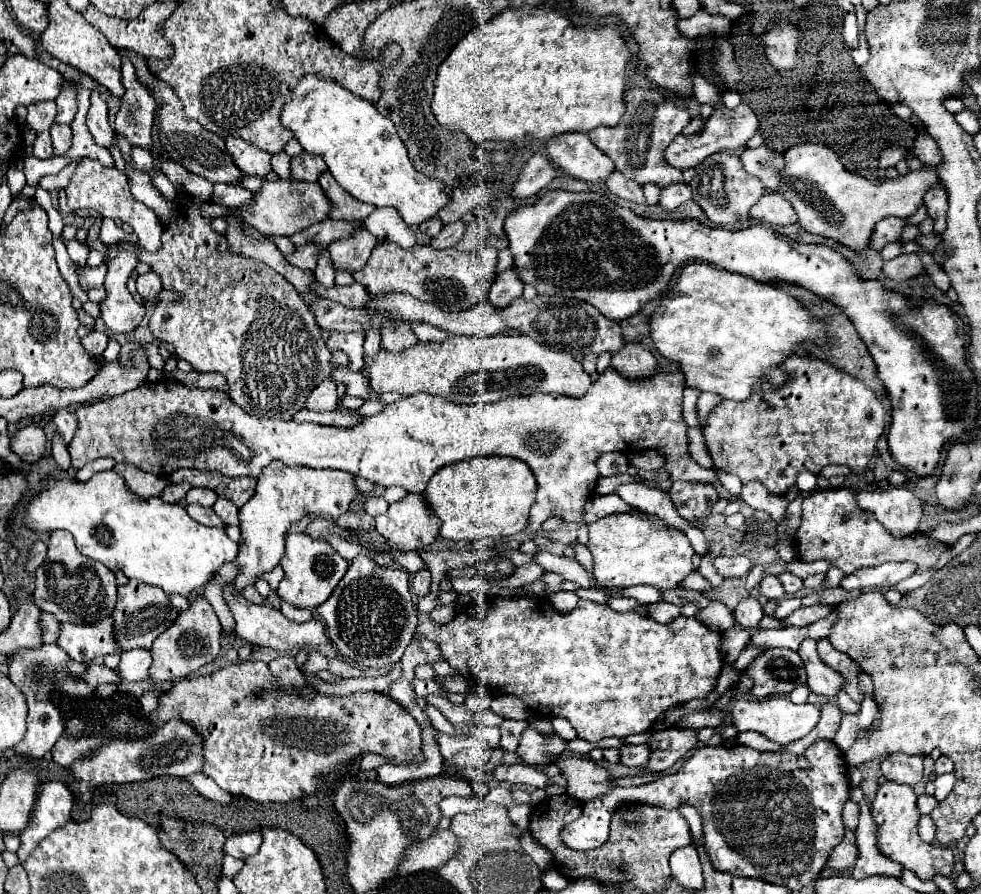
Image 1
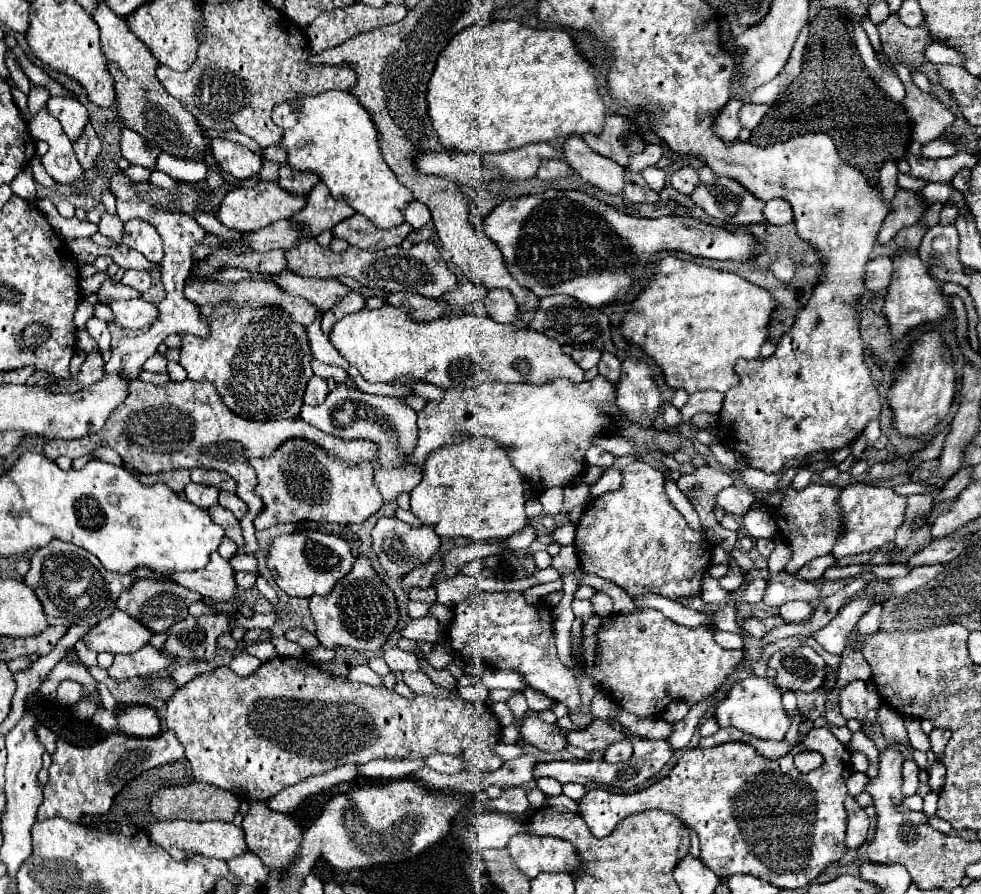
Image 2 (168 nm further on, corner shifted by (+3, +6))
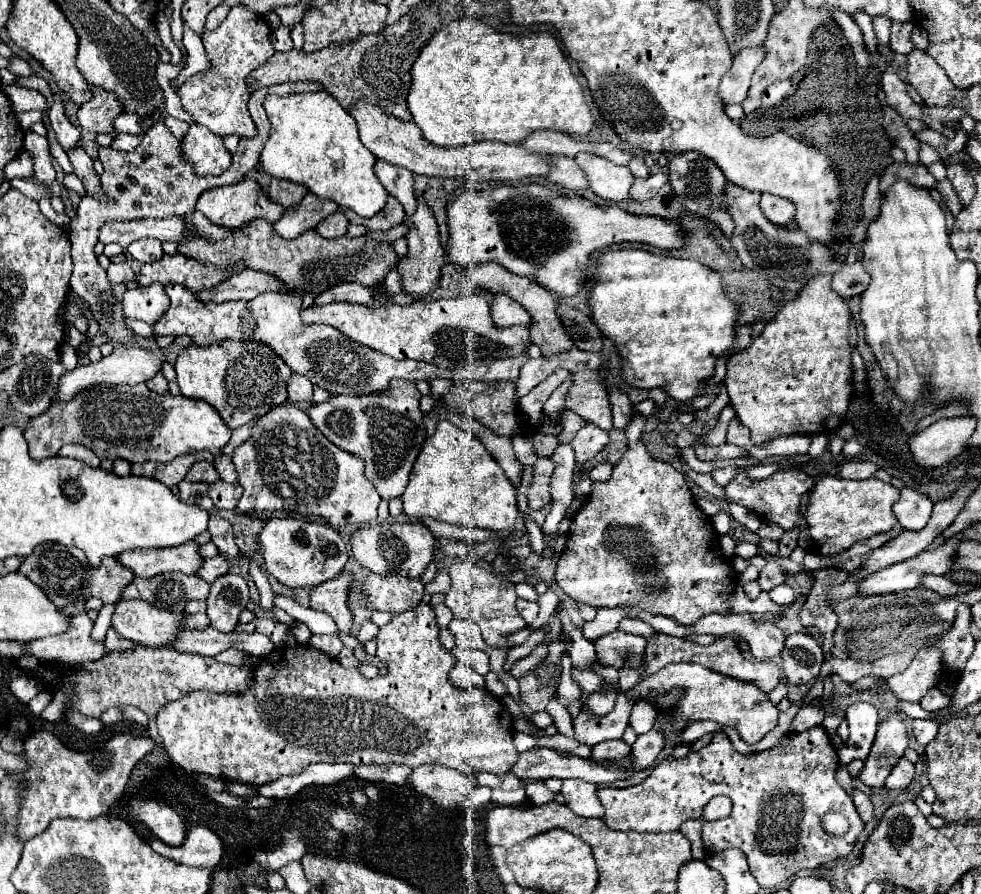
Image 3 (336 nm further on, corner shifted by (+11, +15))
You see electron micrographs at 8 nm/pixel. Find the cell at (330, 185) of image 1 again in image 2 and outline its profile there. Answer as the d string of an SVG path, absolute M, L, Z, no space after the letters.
M320 181L312 189L306 207L298 211L290 221L294 221L306 237L316 237L320 231L328 231L336 223L352 215L354 215L354 209L350 209L350 205L346 205L344 201L334 201L326 185L322 185Z

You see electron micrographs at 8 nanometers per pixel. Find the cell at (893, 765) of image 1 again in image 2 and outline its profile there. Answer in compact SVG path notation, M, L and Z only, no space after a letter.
M910 759L904 761L904 769L902 769L902 775L904 775L902 793L904 793L904 795L914 795L914 793L916 793L918 785L920 785L920 781L918 781L918 771L920 771L920 767L918 767L914 761L910 761Z

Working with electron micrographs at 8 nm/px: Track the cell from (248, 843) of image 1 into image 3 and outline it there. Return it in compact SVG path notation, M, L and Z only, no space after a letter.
M192 824L180 846L168 846L158 838L150 840L154 852L186 866L212 868L222 858L222 840L204 824Z

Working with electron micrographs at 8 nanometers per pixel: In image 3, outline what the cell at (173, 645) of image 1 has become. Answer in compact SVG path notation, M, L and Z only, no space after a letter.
M226 574L216 578L210 584L210 596L208 596L208 618L210 626L218 632L232 632L240 612L246 608L250 594L248 584L242 576Z

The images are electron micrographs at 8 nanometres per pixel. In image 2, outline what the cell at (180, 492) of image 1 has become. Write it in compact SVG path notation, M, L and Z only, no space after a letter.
M176 469L176 471L168 471L168 473L156 473L156 475L138 475L138 481L142 485L166 483L172 491L182 493L184 487L190 483L190 471L188 469Z

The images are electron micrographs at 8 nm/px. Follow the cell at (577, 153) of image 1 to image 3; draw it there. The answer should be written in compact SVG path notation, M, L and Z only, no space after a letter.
M580 152L574 160L590 180L590 190L596 196L612 202L622 202L624 198L628 198L634 176L626 166L618 166L602 156L588 152Z

